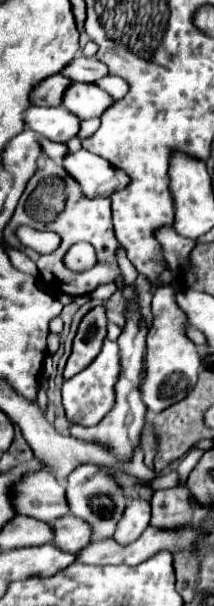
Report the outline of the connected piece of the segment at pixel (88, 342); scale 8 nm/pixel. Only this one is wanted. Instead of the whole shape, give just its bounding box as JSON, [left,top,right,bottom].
[65,306,107,380]

